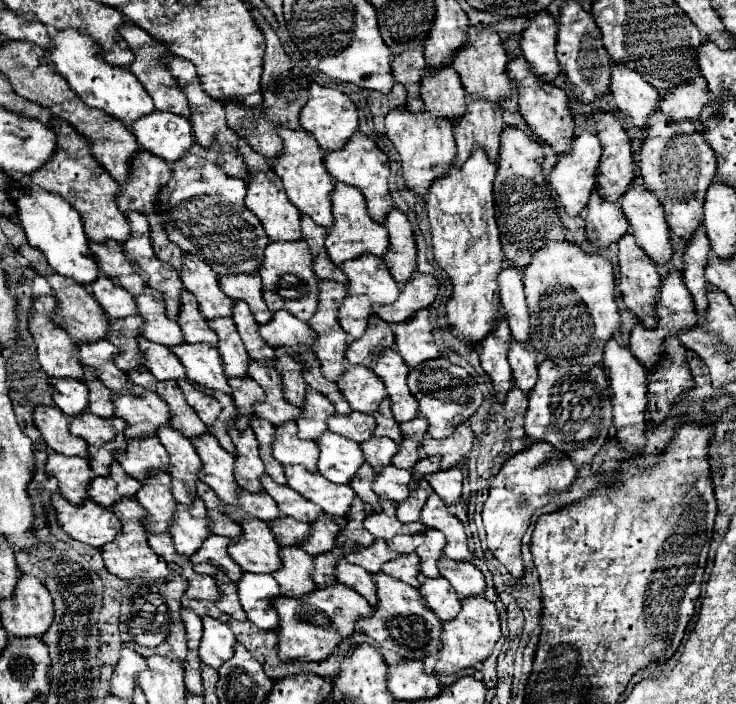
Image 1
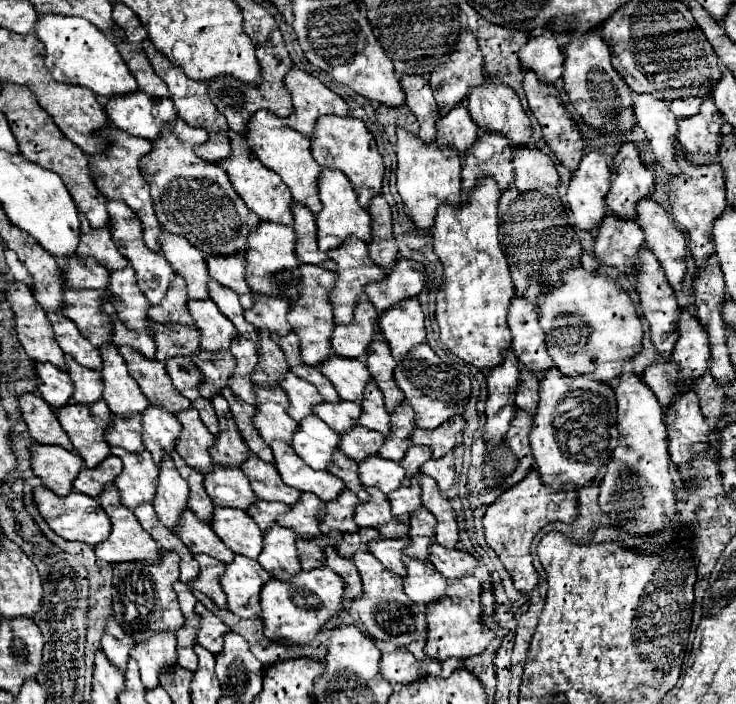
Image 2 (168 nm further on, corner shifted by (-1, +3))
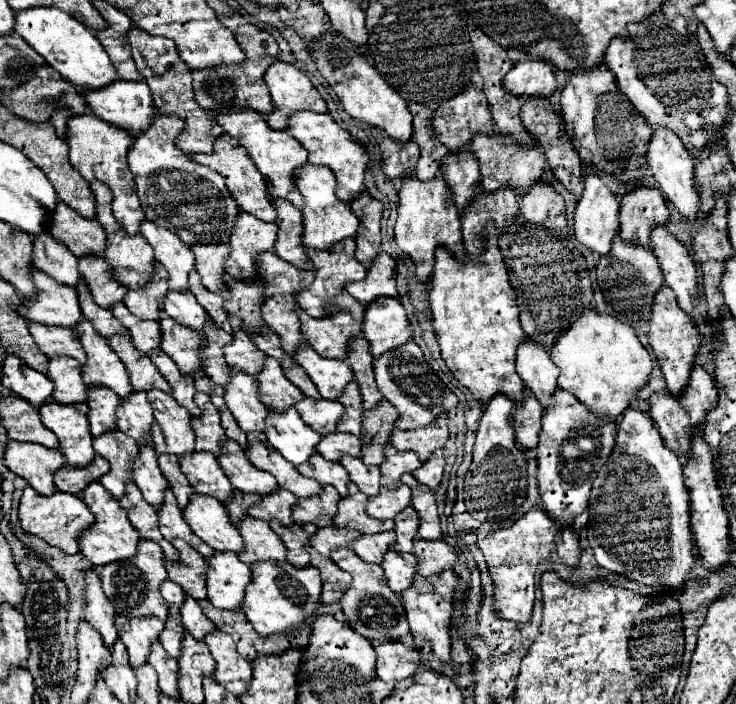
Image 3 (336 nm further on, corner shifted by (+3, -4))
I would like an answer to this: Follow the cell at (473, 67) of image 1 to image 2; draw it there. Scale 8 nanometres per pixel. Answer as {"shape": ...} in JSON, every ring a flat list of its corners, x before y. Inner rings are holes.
{"shape":[[485,76,483,84,473,86,469,96,467,96,467,110,471,114,471,118,481,126,487,128,491,132,501,132,511,140,511,146,521,146,521,144,529,144,531,138,531,122,521,106,521,100,517,96,517,92,513,92,513,88,509,88,507,84,501,84,499,80,493,80,491,76]]}

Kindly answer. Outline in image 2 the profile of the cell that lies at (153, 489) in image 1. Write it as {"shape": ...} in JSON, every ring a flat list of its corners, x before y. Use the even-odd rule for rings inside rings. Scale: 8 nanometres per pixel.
{"shape":[[111,448,111,454,117,454,123,460,123,472,115,478,123,506,133,510,141,504,153,504,159,468,153,464,149,450,141,448,141,452,125,452,121,448]]}

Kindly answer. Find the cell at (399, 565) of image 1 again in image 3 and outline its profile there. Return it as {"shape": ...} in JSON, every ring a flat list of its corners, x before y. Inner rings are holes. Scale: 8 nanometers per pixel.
{"shape":[[385,531,377,535,363,535,355,543,351,543,351,549,367,563,381,563,383,555,389,551,389,545,395,539,395,531]]}

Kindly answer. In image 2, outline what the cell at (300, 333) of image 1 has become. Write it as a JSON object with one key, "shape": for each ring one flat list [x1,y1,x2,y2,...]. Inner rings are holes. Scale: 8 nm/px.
{"shape":[[255,294,255,306,245,310,245,320,251,322,257,330,269,330,271,338,283,338,289,334,291,324,287,322,291,302,281,296,263,296]]}

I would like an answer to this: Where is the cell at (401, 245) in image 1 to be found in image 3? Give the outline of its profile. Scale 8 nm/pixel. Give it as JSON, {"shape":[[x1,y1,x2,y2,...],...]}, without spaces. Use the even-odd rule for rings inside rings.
{"shape":[[363,191,357,199,353,199,353,203,349,207,359,217,359,231,355,235,355,243,357,243,355,257,363,265,367,265,381,251,379,223,381,223,383,205,381,205,381,201,373,199,367,191]]}

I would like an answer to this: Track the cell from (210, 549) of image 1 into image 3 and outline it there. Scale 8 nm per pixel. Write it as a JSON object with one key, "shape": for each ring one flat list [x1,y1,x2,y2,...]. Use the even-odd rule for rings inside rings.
{"shape":[[165,491,165,503,161,505,161,511,157,513,159,515,159,531,161,535,167,539,167,541,173,541,173,539,183,539,187,541,193,549,197,549,203,557,209,557,213,555,213,549,209,545,203,543,203,539,199,539,191,529,189,525,185,523,183,519,183,513,177,505,177,499,173,497,171,491]]}

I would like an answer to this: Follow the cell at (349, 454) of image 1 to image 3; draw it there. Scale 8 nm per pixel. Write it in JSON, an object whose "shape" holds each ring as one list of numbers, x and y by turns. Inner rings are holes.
{"shape":[[269,409,269,419,265,419,267,441,293,465,309,459,321,435,305,425,295,409,277,411]]}

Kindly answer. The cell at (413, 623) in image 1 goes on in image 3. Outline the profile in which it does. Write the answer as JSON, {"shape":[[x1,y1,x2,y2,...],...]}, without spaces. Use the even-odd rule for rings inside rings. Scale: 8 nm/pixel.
{"shape":[[349,547,333,549,331,561,339,569,345,569,347,573,351,573,351,577,353,577,349,589,341,597,341,609,345,613,345,619,349,621,349,627,353,627,359,635,367,637,369,641,385,641,385,639,411,641,411,631,409,631,409,623,405,619,405,609,401,603,401,597,389,589,383,569,377,563,365,563,363,559,357,559,355,551,351,551]]}

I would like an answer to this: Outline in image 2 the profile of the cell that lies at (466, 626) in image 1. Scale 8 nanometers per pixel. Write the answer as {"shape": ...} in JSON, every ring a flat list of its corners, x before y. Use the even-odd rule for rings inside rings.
{"shape":[[465,576,459,582,447,586,447,592,441,600,433,602,427,612,427,656,443,662,451,656,455,658,471,658,481,654,495,638,495,632,483,624,481,616,481,582,475,576]]}

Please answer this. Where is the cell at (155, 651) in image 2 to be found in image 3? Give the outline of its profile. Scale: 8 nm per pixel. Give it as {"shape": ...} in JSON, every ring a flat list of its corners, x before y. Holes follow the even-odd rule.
{"shape":[[115,615,115,625,127,645,131,667,139,669,147,661,151,643,157,641,159,633,163,631,161,619,153,619,153,615,147,615,145,619,127,619,125,615]]}

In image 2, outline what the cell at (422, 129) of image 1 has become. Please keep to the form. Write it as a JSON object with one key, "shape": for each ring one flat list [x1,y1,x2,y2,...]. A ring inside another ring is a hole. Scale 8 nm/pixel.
{"shape":[[397,128,397,192,413,218,415,226,429,230,437,214,439,204,459,204,461,202,461,156,455,148,439,148,435,144,425,144,419,136]]}

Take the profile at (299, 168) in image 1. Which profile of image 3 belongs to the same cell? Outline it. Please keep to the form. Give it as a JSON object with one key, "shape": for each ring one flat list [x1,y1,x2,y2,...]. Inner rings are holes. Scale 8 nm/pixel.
{"shape":[[241,109,241,111,227,111,227,113,213,113,213,119,225,129,225,133,229,133,231,137,235,137,249,153,249,157,253,159,253,163,257,165,257,169,261,171,265,183,267,183,267,191,271,193,271,197,281,197,291,201,295,207,303,207,303,197,295,185,293,179,293,169,301,167,307,161,307,151,303,149,303,145,293,139,289,135,289,131,275,131,267,125,267,121,263,119,261,113,253,111,253,109]]}

